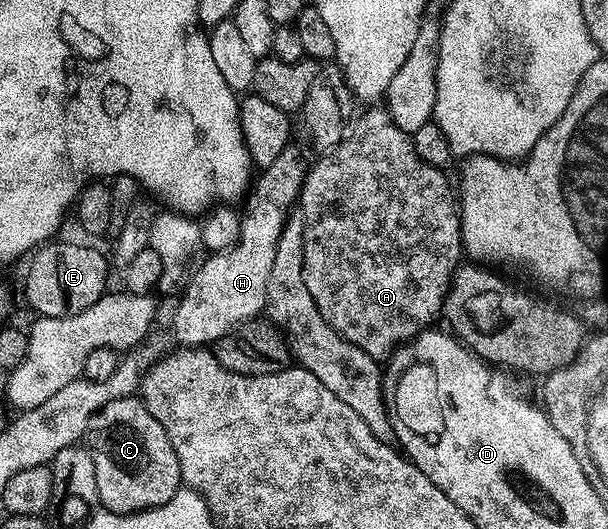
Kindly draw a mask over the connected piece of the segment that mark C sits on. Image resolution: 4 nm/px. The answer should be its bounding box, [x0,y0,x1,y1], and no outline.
[85,396,181,513]

